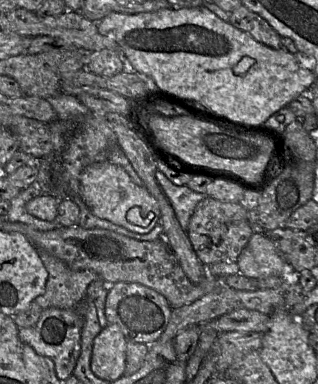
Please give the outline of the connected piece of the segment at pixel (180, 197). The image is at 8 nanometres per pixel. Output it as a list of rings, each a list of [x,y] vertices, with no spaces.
[[[157,170],[155,177],[170,201],[181,228],[187,231],[196,206],[207,195],[194,192],[188,186],[175,185],[160,170]]]

